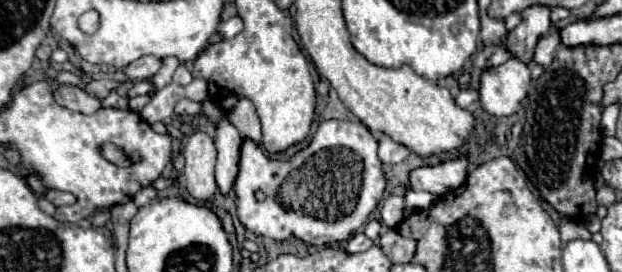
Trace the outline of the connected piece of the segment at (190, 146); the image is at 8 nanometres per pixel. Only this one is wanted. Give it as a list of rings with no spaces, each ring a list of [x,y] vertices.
[[[194,132],[184,148],[184,176],[188,192],[198,200],[210,200],[218,186],[214,180],[214,164],[216,164],[216,148],[214,140],[206,132]]]

